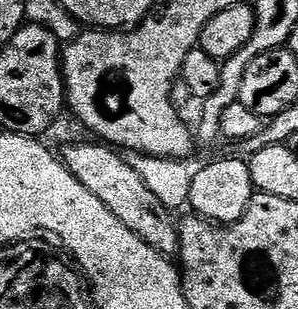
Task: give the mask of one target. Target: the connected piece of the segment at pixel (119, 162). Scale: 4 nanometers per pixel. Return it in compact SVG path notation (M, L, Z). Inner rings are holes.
M99 140L88 141L92 142L72 142L65 148L64 154L62 153L64 167L80 181L82 188L90 188L90 192L94 192L94 196L98 196L98 200L102 200L102 204L106 204L106 208L110 208L110 212L114 212L114 216L118 216L118 220L122 220L122 224L126 224L126 228L130 228L130 232L142 236L142 240L146 240L146 244L150 244L150 248L154 248L159 254L165 256L179 255L180 227L178 218L175 218L177 215L168 209L166 204L162 204L154 193L150 192L149 185L131 167L127 157L119 149Z

